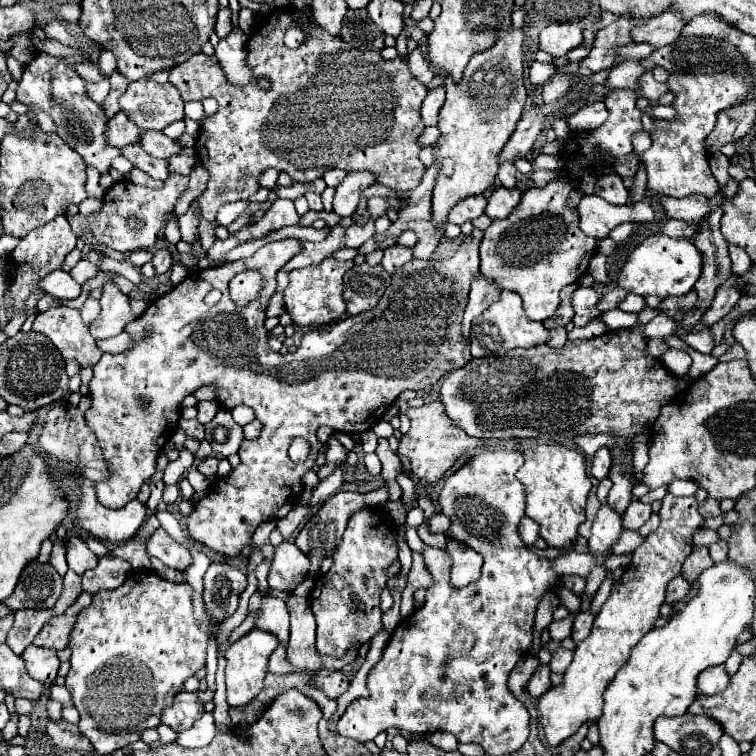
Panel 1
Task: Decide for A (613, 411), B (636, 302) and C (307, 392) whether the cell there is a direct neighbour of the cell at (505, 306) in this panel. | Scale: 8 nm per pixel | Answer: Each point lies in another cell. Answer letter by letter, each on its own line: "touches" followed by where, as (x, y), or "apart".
A: touches (509, 350)
B: apart
C: touches (470, 351)

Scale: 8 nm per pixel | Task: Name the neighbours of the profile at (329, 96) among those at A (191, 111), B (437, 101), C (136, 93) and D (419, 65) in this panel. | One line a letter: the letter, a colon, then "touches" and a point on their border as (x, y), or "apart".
A: touches (192, 100)
B: touches (420, 110)
C: touches (178, 90)
D: touches (413, 74)

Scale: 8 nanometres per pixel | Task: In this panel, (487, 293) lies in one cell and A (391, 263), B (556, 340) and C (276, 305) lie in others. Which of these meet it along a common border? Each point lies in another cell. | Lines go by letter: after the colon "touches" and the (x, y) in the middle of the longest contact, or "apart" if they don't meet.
A: apart
B: apart
C: apart

